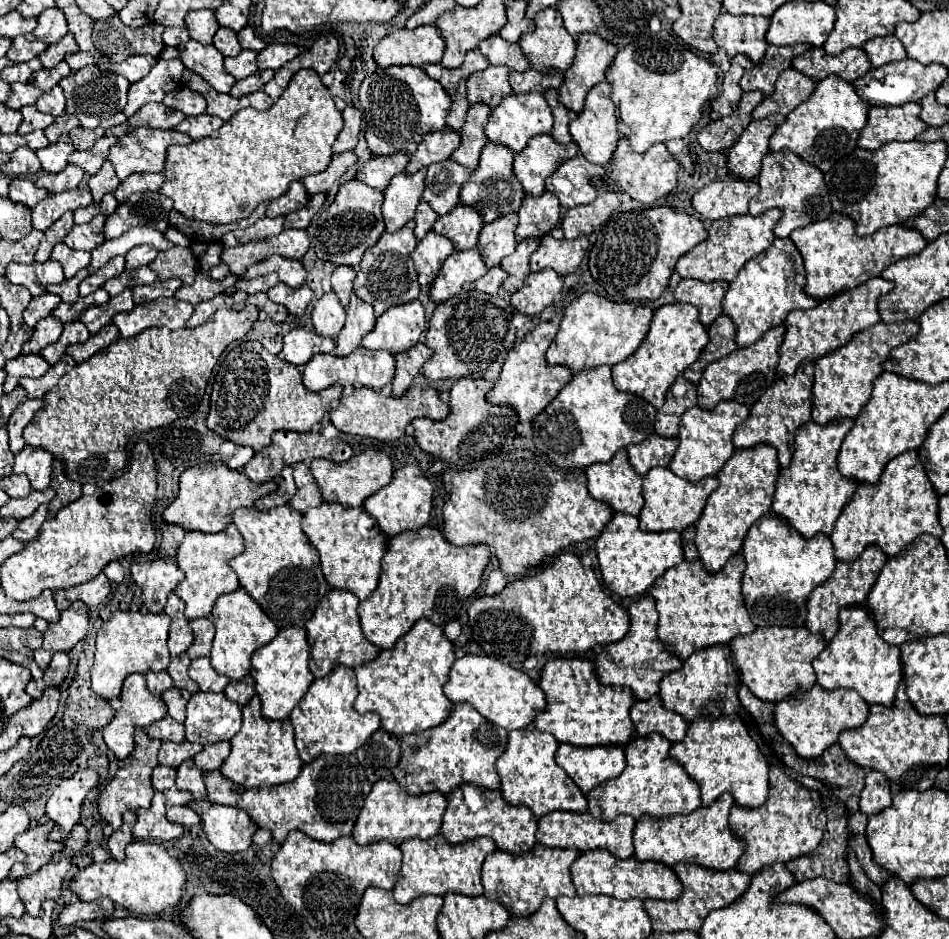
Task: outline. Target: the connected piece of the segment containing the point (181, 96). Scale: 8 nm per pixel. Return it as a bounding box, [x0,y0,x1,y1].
[162,85,206,117]

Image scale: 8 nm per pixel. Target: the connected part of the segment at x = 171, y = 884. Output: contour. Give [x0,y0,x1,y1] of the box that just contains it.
[70,841,186,915]

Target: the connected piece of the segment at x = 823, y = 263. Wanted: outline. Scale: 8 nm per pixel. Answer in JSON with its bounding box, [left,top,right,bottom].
[790,213,926,299]

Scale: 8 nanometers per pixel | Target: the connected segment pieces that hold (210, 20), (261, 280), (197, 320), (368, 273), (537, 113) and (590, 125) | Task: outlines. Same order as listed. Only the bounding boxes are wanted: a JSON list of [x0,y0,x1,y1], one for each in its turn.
[[186,11,218,45],[236,273,278,295],[186,295,224,327],[354,223,420,319],[486,93,552,153],[570,81,618,165]]

